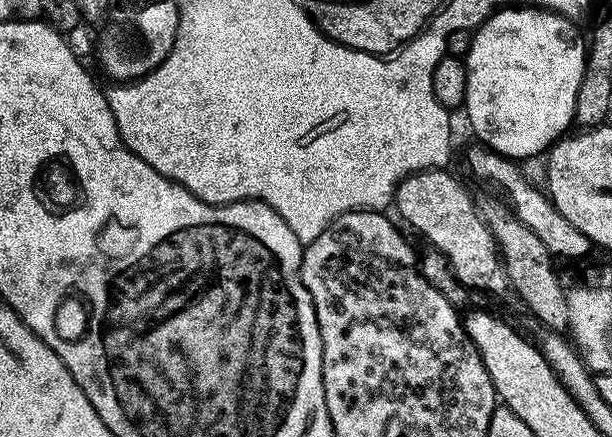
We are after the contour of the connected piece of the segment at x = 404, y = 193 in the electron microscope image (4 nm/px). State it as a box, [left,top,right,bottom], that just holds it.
[393,168,510,294]

